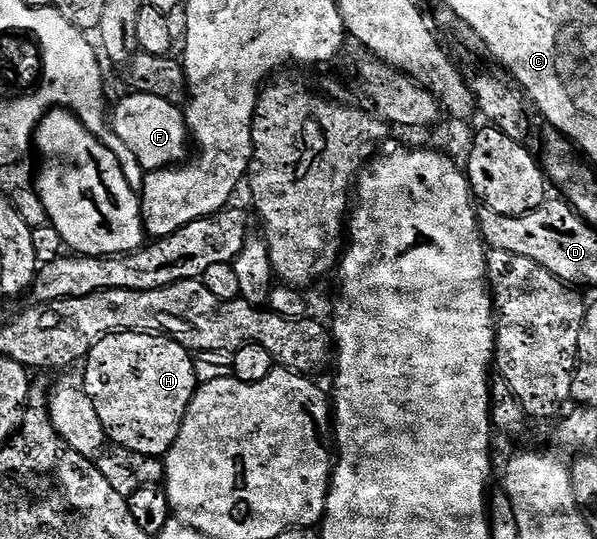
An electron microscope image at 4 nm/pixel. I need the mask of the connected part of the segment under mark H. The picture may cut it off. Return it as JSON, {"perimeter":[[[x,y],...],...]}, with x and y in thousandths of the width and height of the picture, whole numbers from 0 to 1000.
{"perimeter":[[[208,612],[162,635],[141,666],[142,679],[141,722],[154,750],[161,750],[161,772],[168,772],[168,787],[174,787],[179,814],[193,827],[256,850],[271,850],[285,837],[295,809],[302,809],[315,750],[335,714],[327,659],[275,620],[229,620]]]}

